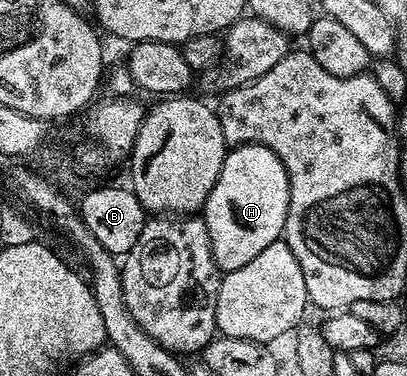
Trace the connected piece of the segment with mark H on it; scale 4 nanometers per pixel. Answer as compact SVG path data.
M237 145L229 148L224 154L222 171L218 183L210 191L208 201L202 210L206 223L206 231L210 231L210 247L214 255L214 263L224 273L238 271L238 267L246 267L254 255L258 255L270 243L281 240L286 223L286 215L290 207L290 183L286 167L265 145Z

